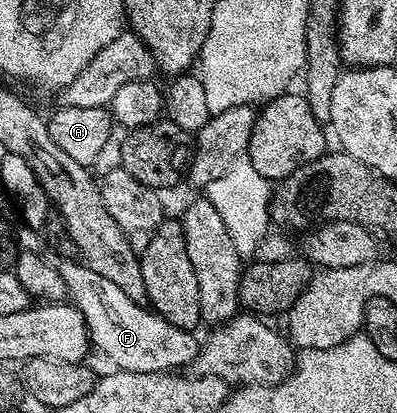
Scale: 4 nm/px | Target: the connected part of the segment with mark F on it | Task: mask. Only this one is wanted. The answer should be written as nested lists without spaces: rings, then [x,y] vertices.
[[[54,260],[54,266],[66,283],[67,294],[87,325],[87,334],[95,346],[125,372],[175,371],[194,364],[199,355],[200,340],[194,332],[182,330],[165,321],[142,303],[130,300],[113,281],[94,273],[80,260]]]

